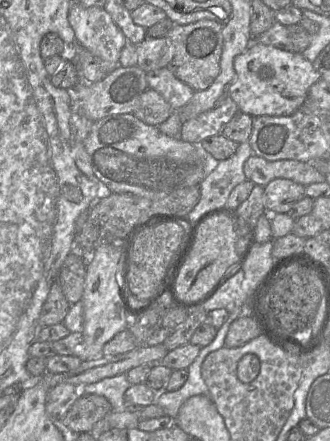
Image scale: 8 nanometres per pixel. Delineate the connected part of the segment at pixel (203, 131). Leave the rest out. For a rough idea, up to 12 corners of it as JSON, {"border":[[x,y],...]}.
{"border":[[220,106],[184,120],[179,138],[199,144],[220,134],[238,111]]}

